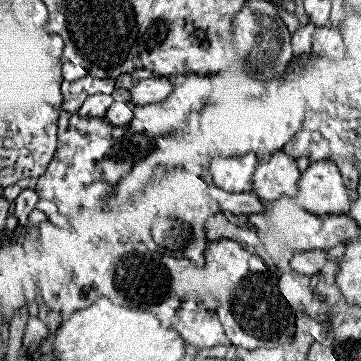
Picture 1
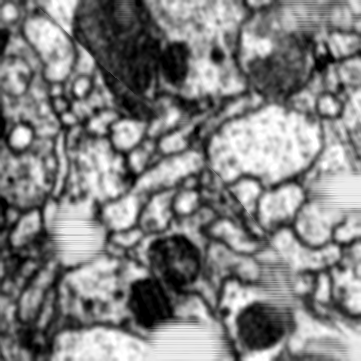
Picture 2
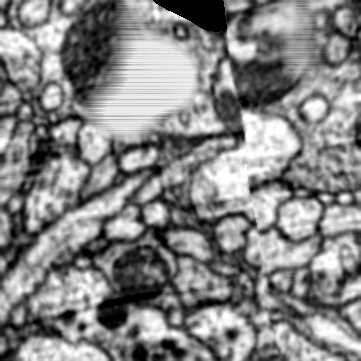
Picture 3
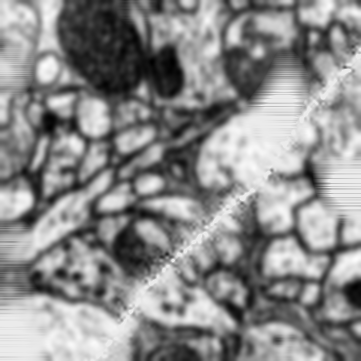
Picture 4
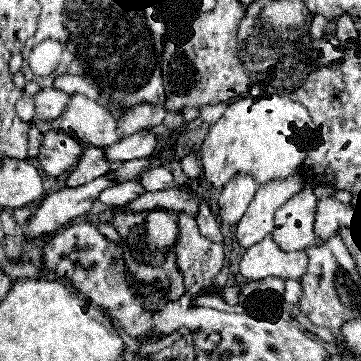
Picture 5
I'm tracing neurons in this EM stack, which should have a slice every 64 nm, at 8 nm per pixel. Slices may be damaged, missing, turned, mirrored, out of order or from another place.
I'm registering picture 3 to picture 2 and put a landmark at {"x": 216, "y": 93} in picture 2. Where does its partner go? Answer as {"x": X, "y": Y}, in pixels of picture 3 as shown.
{"x": 196, "y": 128}

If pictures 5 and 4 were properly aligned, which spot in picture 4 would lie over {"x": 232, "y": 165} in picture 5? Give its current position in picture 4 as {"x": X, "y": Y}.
{"x": 228, "y": 179}

